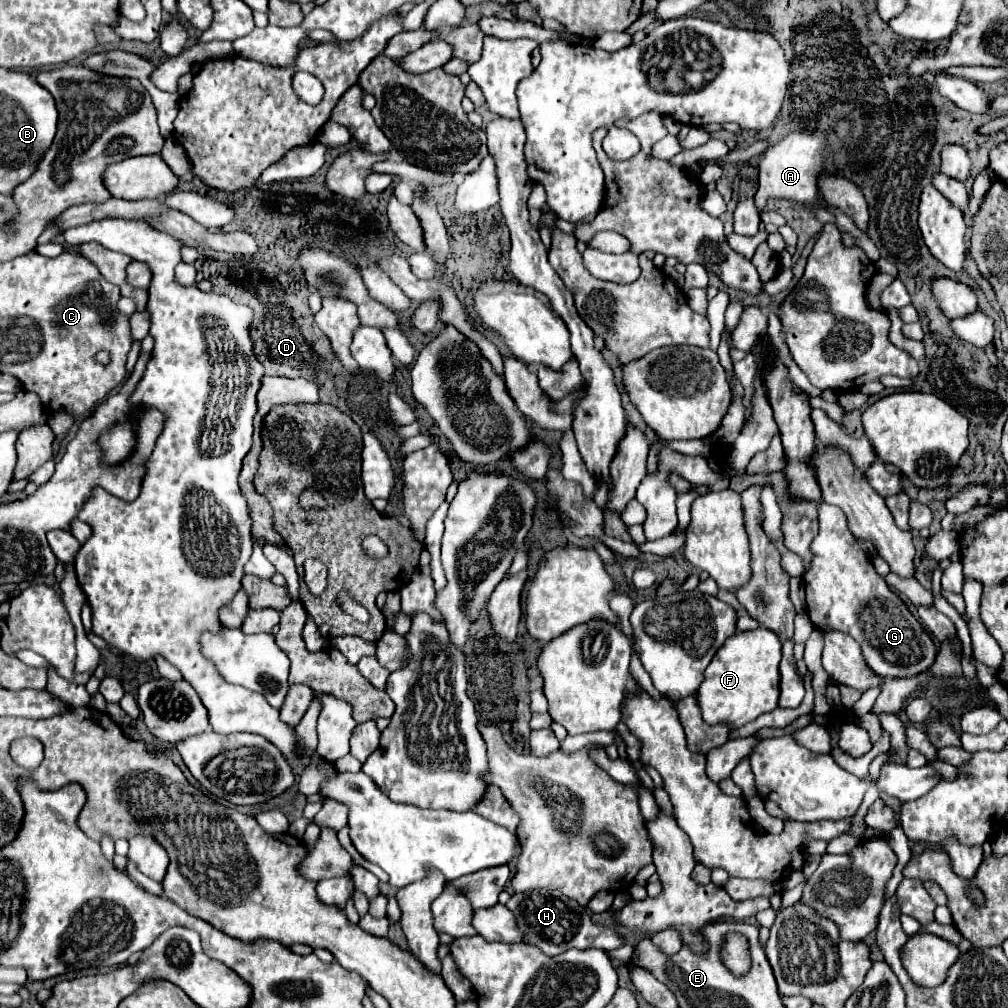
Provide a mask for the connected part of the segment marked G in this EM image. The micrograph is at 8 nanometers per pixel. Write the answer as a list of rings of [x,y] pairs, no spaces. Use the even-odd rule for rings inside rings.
[[[826,502],[818,510],[820,532],[812,540],[812,562],[804,574],[806,608],[820,630],[838,630],[852,636],[864,652],[866,664],[882,678],[912,678],[928,670],[936,658],[936,646],[906,604],[876,574],[868,554],[858,546],[846,526],[844,512]]]

